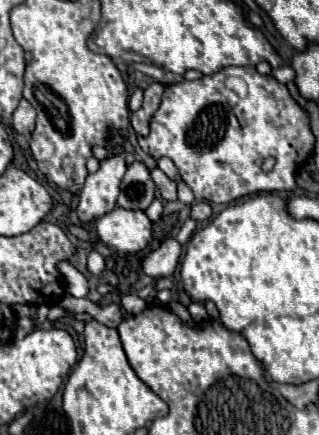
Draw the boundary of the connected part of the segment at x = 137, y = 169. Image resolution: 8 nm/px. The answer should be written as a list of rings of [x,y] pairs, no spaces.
[[[134,161],[126,169],[120,189],[122,191],[118,197],[118,207],[132,211],[146,211],[148,205],[154,201],[154,193],[156,193],[156,185],[150,177],[148,167],[138,161]]]

